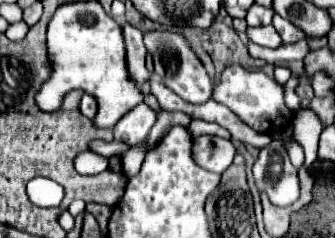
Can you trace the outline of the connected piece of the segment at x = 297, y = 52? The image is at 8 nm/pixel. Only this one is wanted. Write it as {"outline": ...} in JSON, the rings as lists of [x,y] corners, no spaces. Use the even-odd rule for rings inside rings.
{"outline":[[[299,40],[295,44],[281,44],[279,48],[271,50],[271,48],[261,48],[257,44],[251,44],[249,42],[249,54],[255,56],[255,58],[261,58],[269,64],[275,64],[275,62],[283,62],[283,60],[303,60],[309,52],[309,46],[307,46],[307,40]]]}

